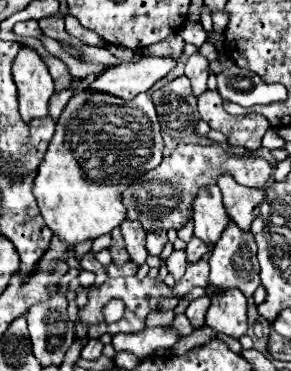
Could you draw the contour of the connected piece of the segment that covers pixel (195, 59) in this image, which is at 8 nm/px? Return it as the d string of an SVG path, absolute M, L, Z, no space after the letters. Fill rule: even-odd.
M194 53L188 63L186 63L186 71L184 75L190 79L192 83L192 95L200 97L206 91L206 81L208 81L208 61L200 55Z

